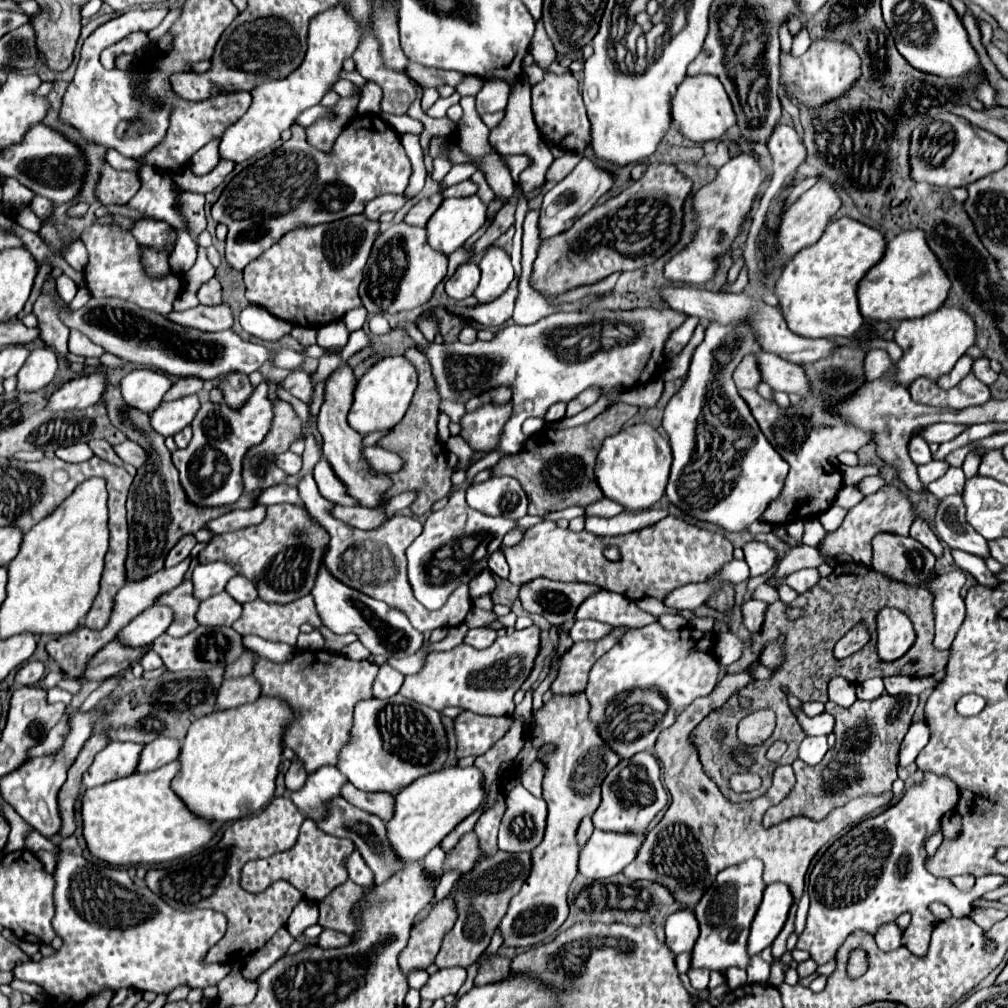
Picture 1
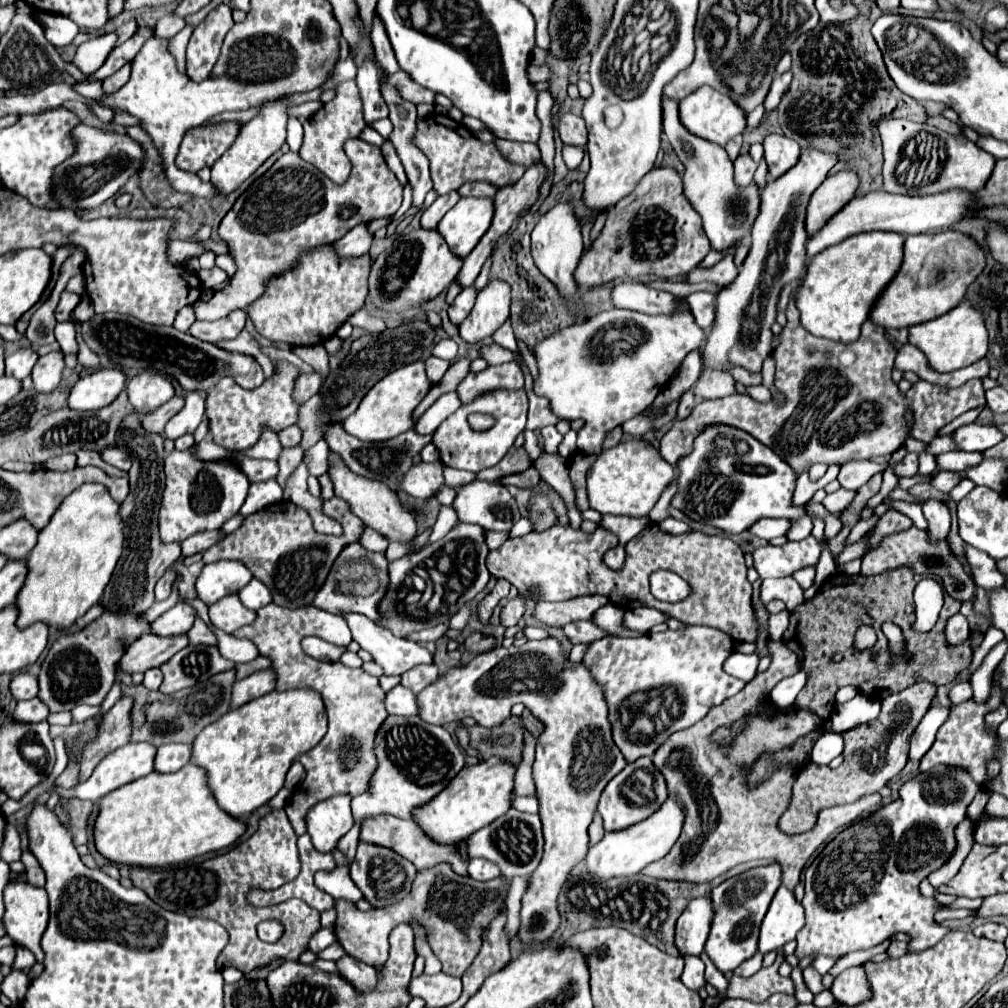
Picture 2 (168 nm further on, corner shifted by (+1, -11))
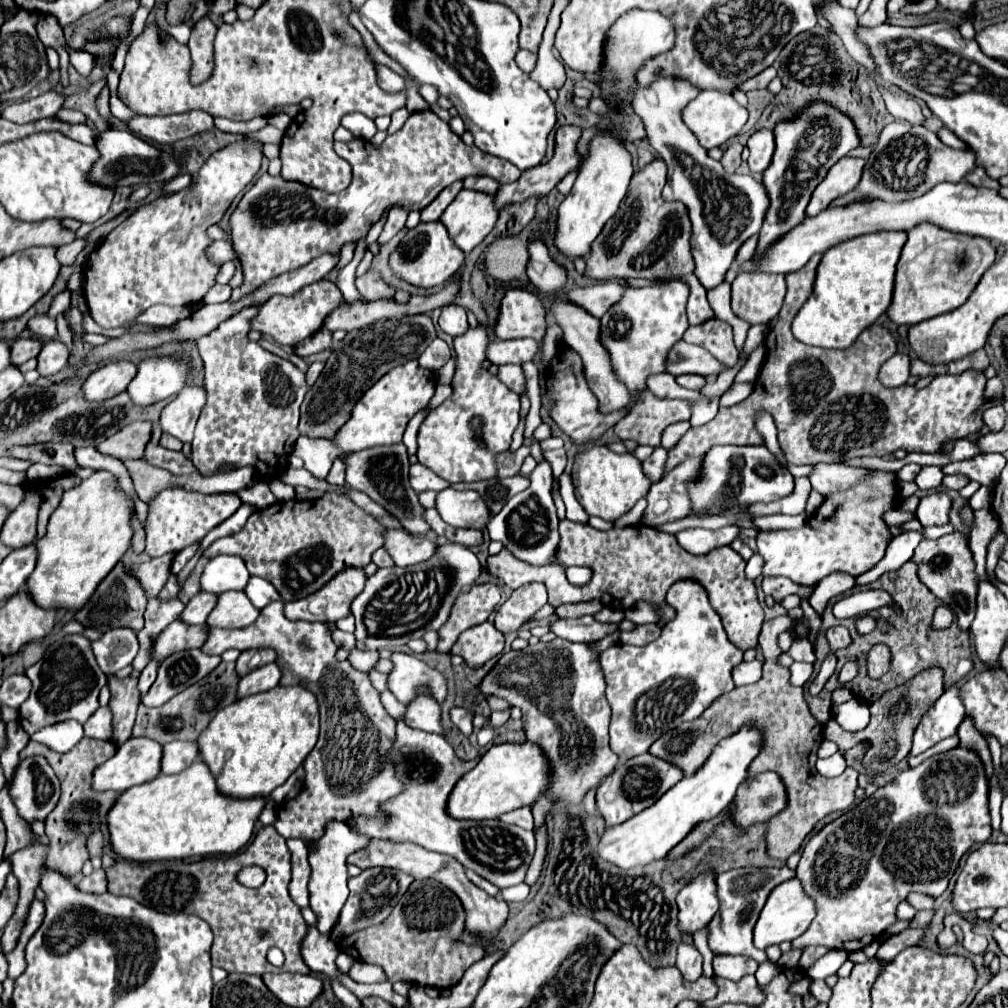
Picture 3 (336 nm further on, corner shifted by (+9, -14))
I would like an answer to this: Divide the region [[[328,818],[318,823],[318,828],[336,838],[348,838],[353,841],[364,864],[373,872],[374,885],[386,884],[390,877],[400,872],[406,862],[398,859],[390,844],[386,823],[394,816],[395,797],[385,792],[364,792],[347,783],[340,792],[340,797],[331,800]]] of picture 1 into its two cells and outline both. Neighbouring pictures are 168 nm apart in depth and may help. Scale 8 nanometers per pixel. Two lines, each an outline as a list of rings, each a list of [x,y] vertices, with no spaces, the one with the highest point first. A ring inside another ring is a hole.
[[[347,783],[340,792],[346,802],[353,804],[360,810],[378,816],[387,823],[394,816],[395,797],[385,792],[364,792]]]
[[[343,797],[331,800],[328,808],[328,818],[318,823],[318,828],[333,837],[348,838],[348,840],[353,841],[355,849],[364,860],[364,864],[369,866],[370,871],[373,872],[374,885],[386,884],[390,877],[406,866],[406,862],[398,859],[396,852],[394,852],[388,837],[386,823],[383,823],[381,818],[349,804]]]

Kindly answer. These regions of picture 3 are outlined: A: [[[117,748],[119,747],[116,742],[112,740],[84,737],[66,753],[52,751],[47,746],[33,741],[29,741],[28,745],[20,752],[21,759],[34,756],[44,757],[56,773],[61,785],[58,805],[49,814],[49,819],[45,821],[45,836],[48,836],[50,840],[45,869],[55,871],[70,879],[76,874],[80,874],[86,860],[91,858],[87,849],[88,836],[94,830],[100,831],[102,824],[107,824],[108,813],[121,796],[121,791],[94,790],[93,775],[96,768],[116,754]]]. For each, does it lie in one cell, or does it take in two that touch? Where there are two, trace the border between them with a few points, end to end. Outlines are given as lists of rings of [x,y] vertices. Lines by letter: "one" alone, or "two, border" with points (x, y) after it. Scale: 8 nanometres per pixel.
A: one

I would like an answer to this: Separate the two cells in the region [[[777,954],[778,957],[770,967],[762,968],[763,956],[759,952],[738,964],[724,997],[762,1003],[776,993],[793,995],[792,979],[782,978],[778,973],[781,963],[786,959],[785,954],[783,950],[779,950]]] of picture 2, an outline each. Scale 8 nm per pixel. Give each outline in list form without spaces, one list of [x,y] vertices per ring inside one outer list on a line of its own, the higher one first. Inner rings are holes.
[[[783,950],[777,953],[774,964],[770,967],[760,968],[751,978],[733,976],[729,980],[725,998],[740,998],[753,1003],[762,1003],[776,993],[786,995],[794,994],[794,984],[790,978],[782,978],[778,969],[786,959]]]
[[[756,952],[752,957],[746,959],[742,963],[738,964],[738,967],[734,969],[734,976],[741,978],[751,978],[760,968],[762,968],[763,956]]]

